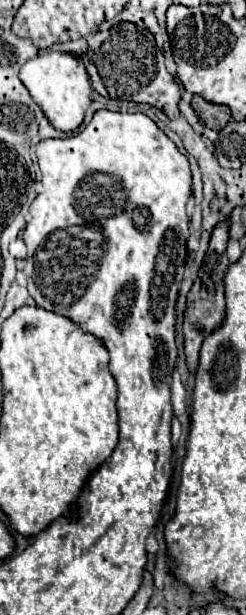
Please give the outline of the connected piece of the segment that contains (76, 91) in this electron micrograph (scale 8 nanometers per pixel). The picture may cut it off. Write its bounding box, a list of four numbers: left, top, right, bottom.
[20,51,92,131]

